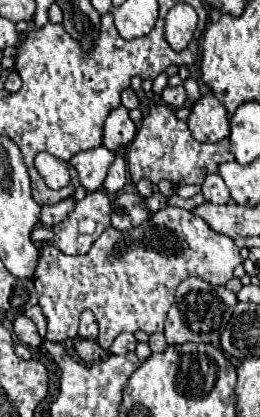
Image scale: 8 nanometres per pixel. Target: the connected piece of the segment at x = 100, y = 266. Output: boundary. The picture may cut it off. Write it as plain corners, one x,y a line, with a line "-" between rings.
164,207
150,215
150,221
126,231
118,231
108,227
84,255
64,255
54,245
46,245
40,251
38,267
34,273
34,285
40,297
40,307
48,319
48,333
44,339
48,341
68,341
78,335
78,319
84,309
90,309
96,315
100,335
98,343
104,349
110,349
112,341
128,331
144,331
148,335
164,331
164,319
174,303
176,287
190,275
196,275
210,285
226,285
232,279
232,271
242,263
240,247
234,239
214,233
202,219
192,215
180,207

